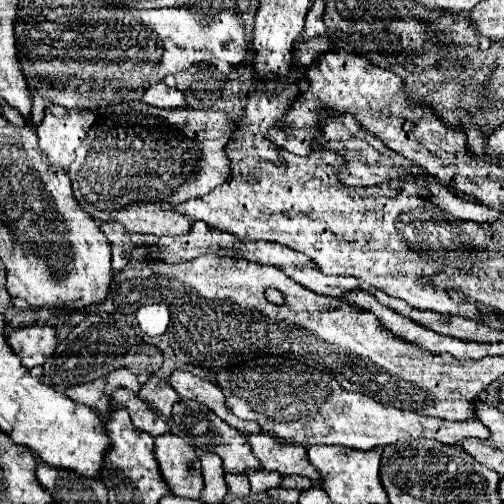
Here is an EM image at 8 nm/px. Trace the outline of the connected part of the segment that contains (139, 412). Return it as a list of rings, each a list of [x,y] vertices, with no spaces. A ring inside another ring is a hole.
[[[115,388],[111,398],[129,410],[129,416],[137,430],[149,432],[151,436],[161,436],[161,434],[169,432],[169,426],[163,420],[163,416],[159,416],[155,410],[151,410],[149,404],[143,402],[137,394],[125,392],[125,388]]]

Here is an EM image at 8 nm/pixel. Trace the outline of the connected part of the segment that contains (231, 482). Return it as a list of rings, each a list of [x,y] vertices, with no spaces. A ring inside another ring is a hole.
[[[225,474],[225,482],[229,486],[229,492],[235,494],[237,498],[245,498],[251,492],[247,476],[229,476],[229,474]]]

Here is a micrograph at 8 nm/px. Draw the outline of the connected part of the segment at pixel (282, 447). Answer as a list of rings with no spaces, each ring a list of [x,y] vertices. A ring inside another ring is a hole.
[[[265,432],[245,434],[245,438],[265,470],[275,470],[283,476],[301,474],[313,482],[319,482],[319,472],[309,464],[307,450],[301,444],[281,444],[281,440]]]

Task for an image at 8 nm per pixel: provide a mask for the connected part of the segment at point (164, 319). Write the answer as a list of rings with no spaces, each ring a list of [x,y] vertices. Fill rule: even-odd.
[[[149,304],[137,310],[137,324],[149,336],[161,336],[169,326],[171,314],[165,304]]]

